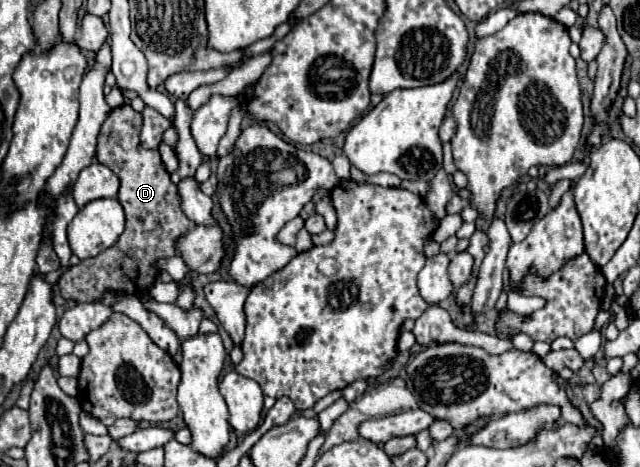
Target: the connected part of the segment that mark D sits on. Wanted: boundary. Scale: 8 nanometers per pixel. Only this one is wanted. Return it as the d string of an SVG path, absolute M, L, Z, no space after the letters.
M123 104L121 108L111 110L111 114L107 116L107 120L101 126L99 132L99 144L97 144L97 160L101 164L105 164L107 168L111 168L117 178L121 180L119 186L119 194L117 200L121 202L123 210L125 210L125 230L123 234L117 238L117 242L113 246L109 246L107 250L103 250L101 254L97 254L95 258L87 258L81 260L77 266L71 266L61 278L59 278L59 290L63 298L71 298L77 302L95 302L101 298L103 292L107 290L115 290L115 292L123 292L123 294L131 294L131 296L143 296L145 292L149 292L151 284L155 282L157 276L157 268L155 268L155 260L161 256L175 256L175 240L179 236L183 236L193 222L183 214L181 206L179 206L179 196L177 196L177 188L175 184L169 180L169 172L165 170L165 164L161 162L161 156L157 150L145 150L141 148L139 142L139 132L141 132L141 124L143 118L139 112L135 112L129 104Z

